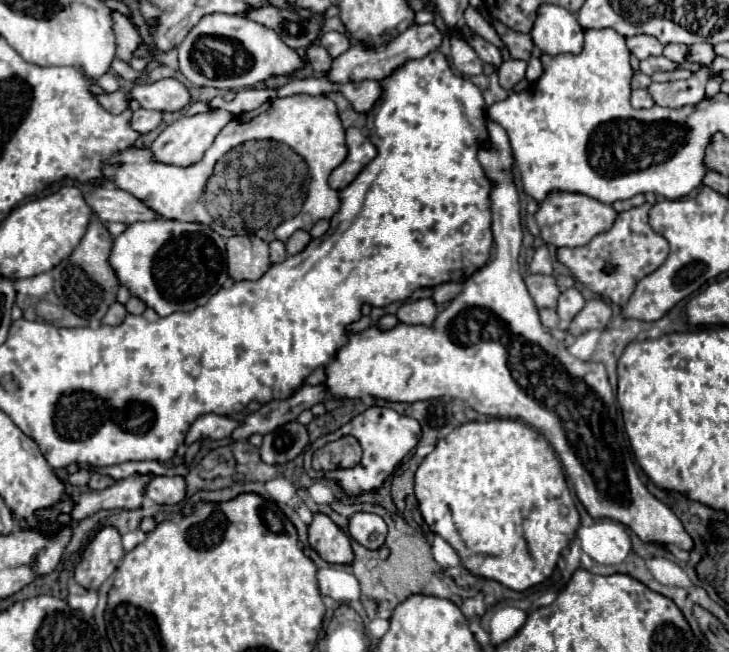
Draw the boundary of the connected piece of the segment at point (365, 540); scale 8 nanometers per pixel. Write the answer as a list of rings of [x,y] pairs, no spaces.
[[[355,513],[349,519],[349,535],[367,549],[379,549],[385,543],[387,525],[375,513]]]

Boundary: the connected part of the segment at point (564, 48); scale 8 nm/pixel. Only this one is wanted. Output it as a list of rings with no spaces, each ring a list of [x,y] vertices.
[[[541,5],[535,25],[531,29],[531,39],[541,53],[561,55],[561,53],[581,53],[583,49],[583,29],[575,15],[559,5]]]

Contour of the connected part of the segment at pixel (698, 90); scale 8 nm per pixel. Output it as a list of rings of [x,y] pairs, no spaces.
[[[701,67],[693,77],[665,83],[651,83],[649,93],[653,101],[661,107],[683,107],[697,105],[705,97],[705,83],[709,77],[709,69]]]

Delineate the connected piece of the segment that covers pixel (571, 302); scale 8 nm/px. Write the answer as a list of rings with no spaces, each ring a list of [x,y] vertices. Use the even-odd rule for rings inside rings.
[[[577,287],[565,289],[557,301],[557,315],[559,315],[559,329],[567,329],[571,319],[583,309],[585,299]]]

